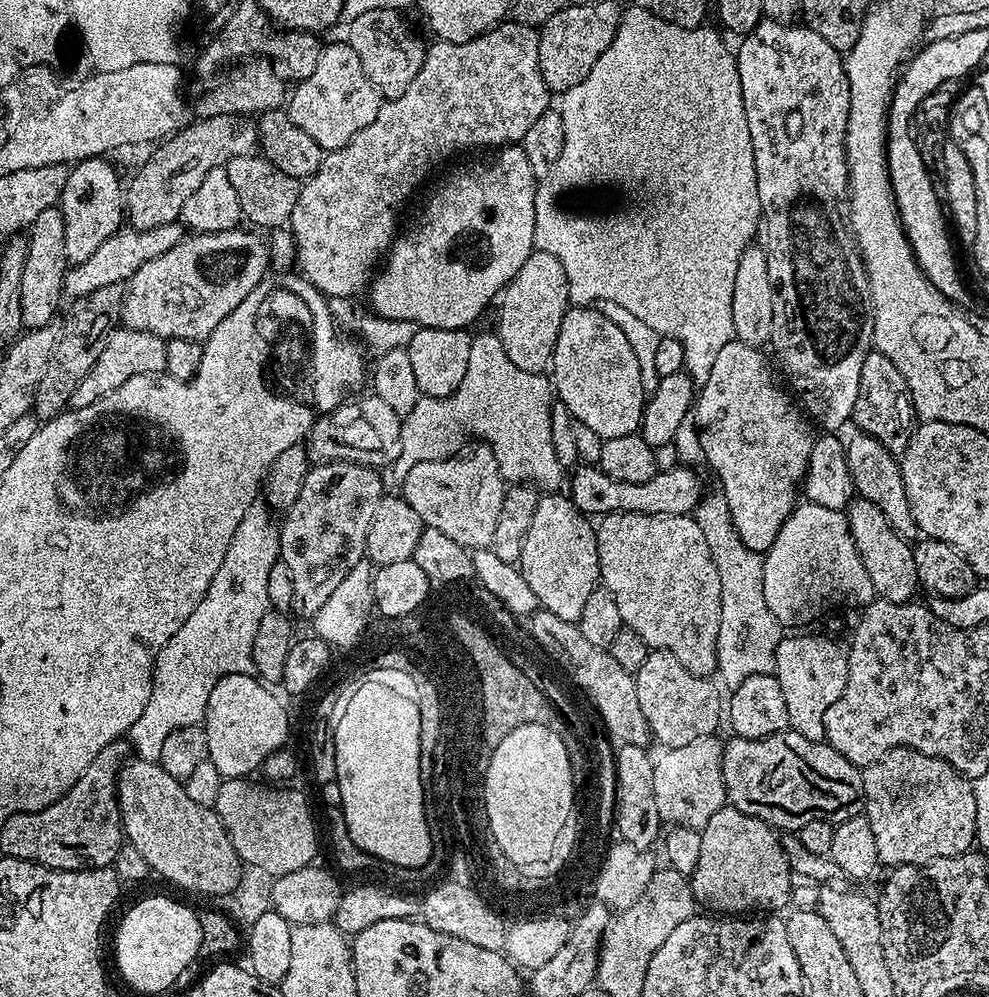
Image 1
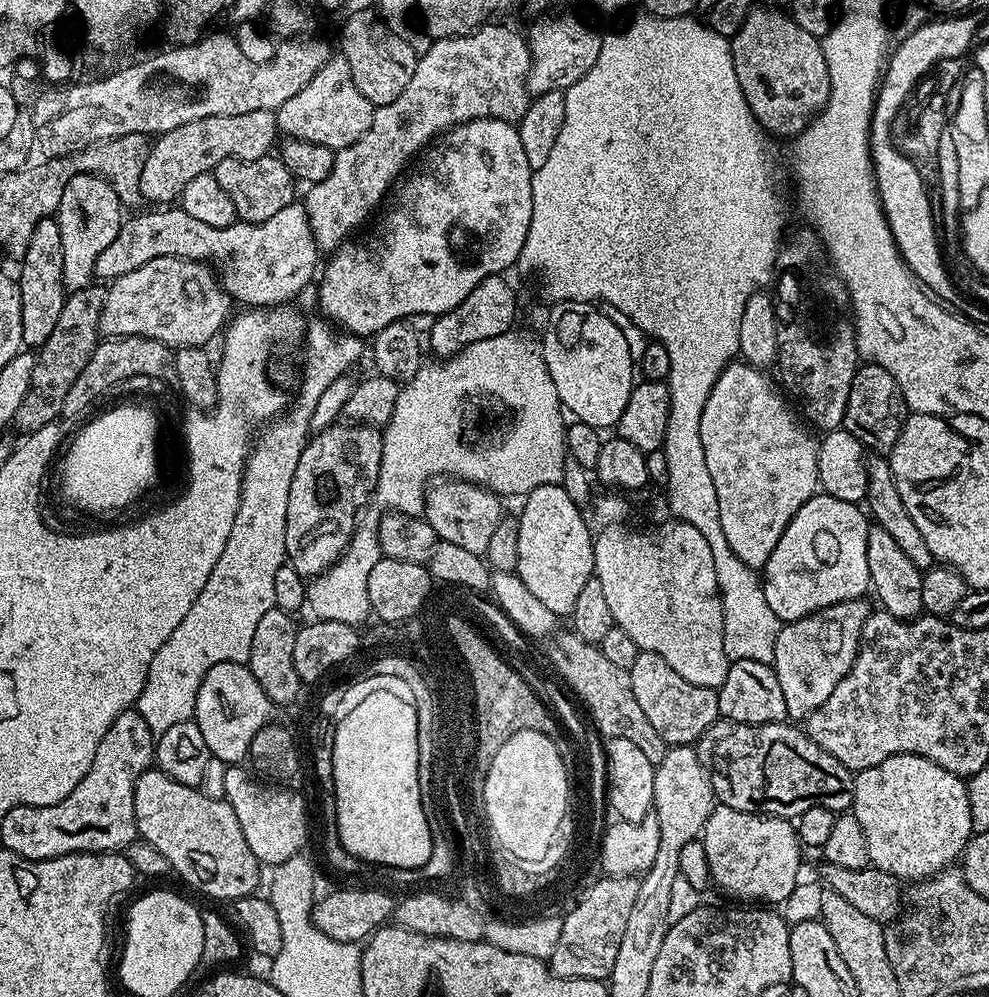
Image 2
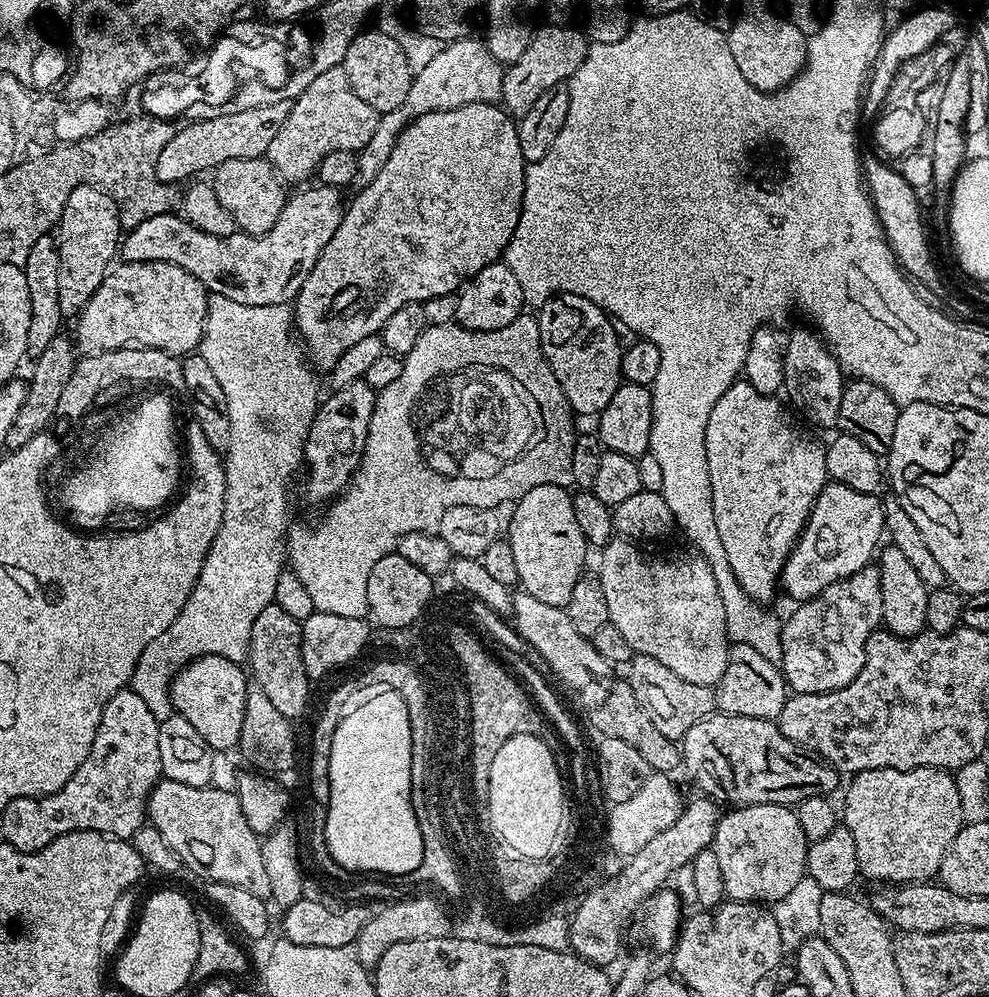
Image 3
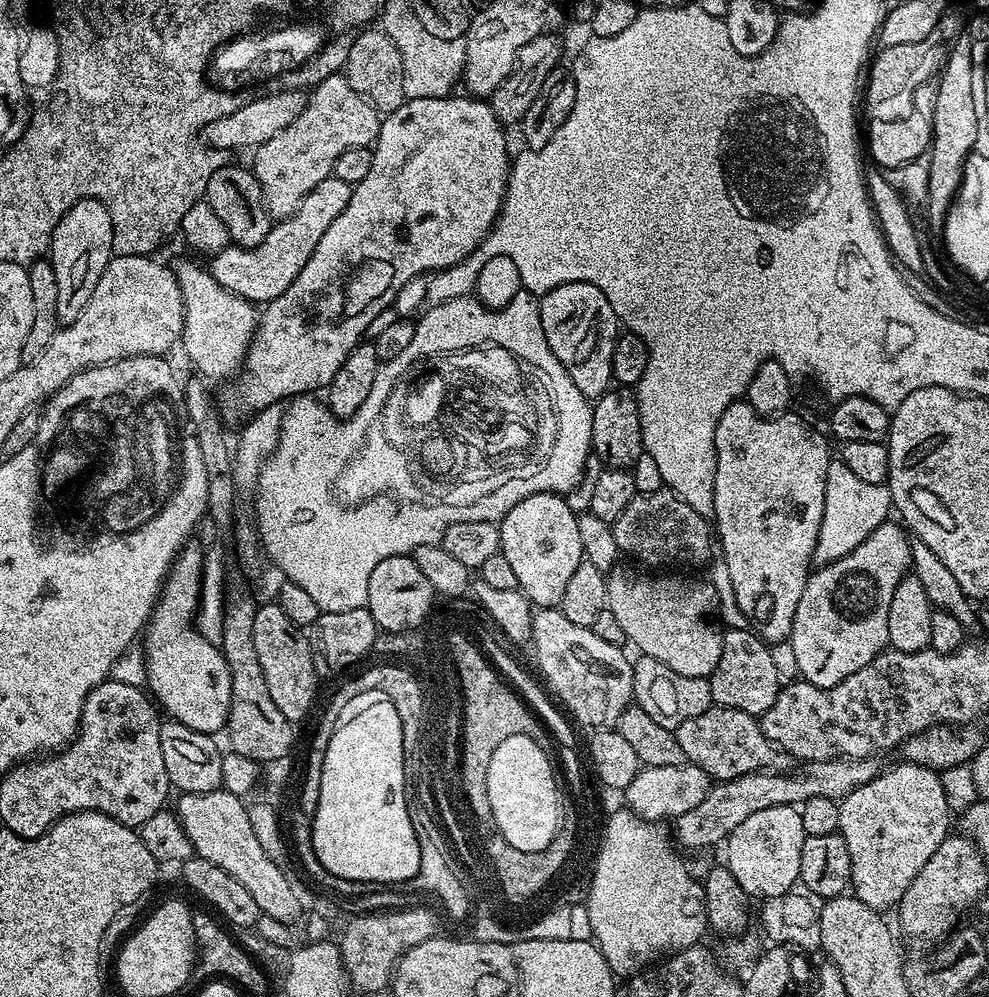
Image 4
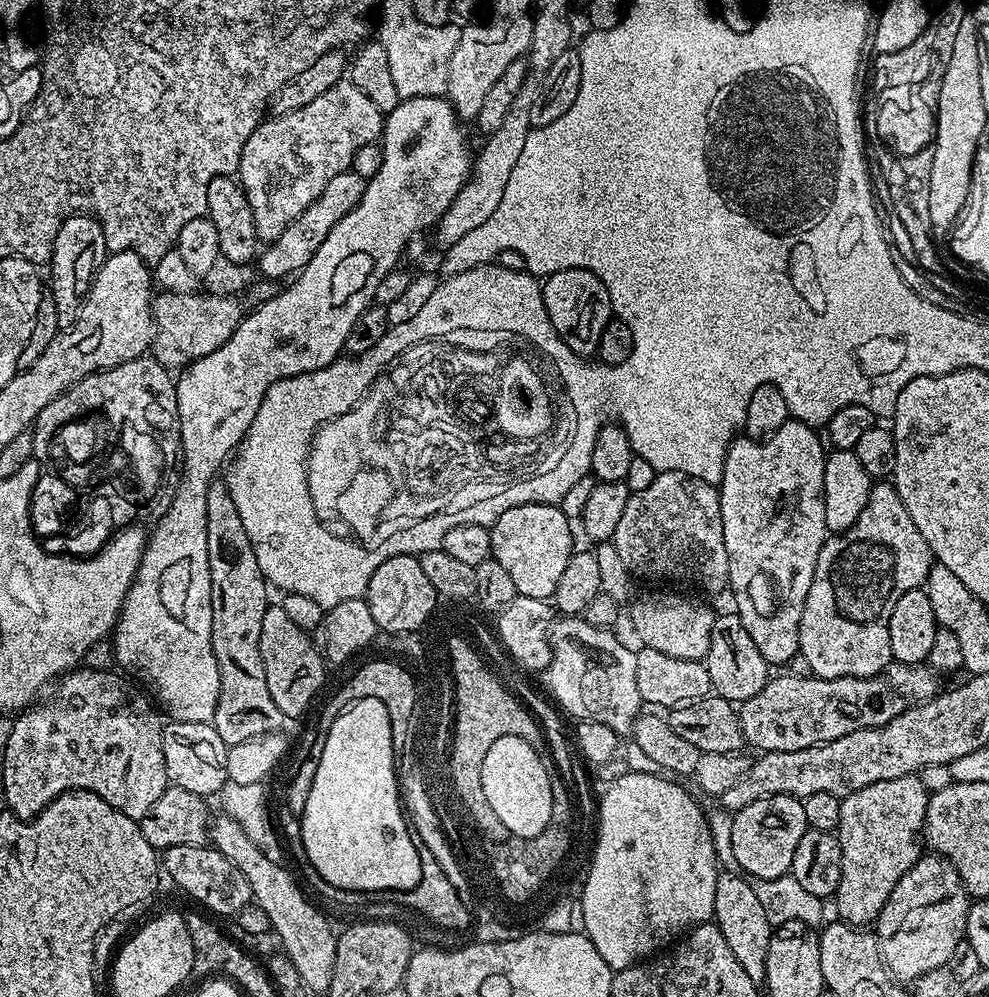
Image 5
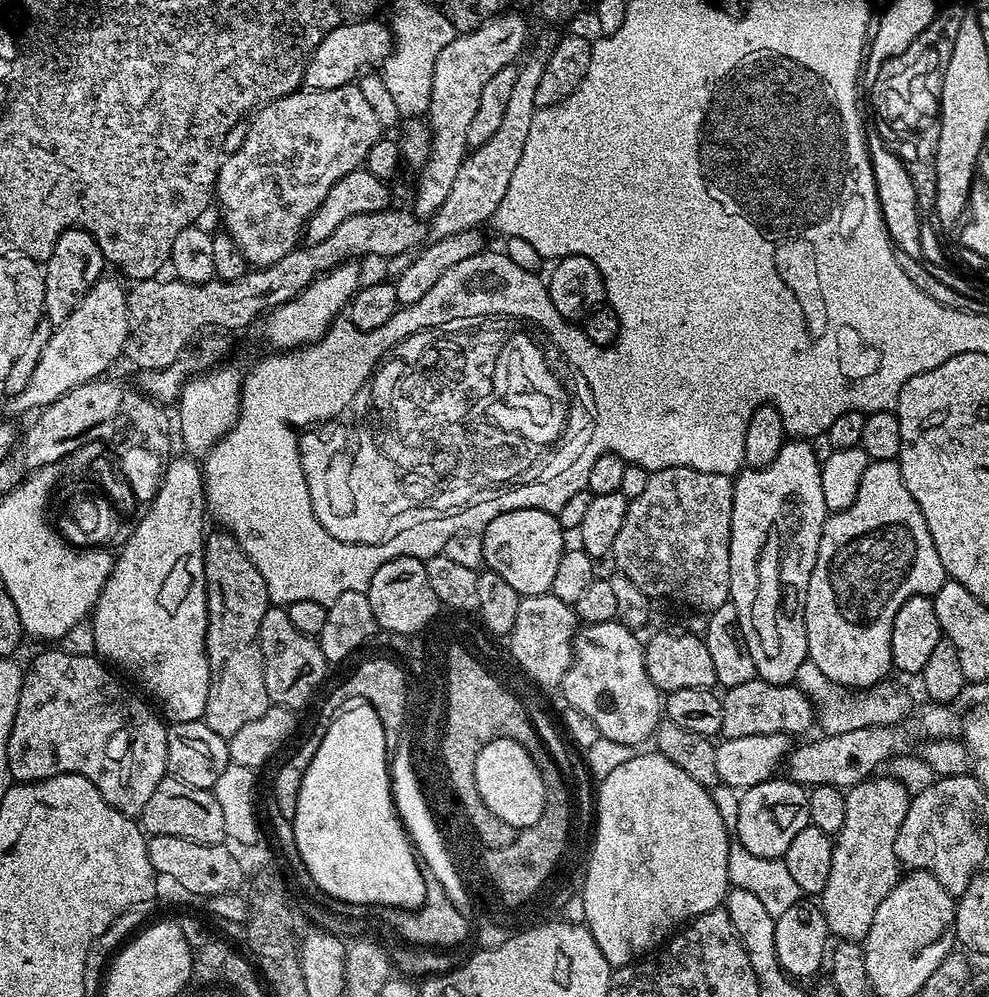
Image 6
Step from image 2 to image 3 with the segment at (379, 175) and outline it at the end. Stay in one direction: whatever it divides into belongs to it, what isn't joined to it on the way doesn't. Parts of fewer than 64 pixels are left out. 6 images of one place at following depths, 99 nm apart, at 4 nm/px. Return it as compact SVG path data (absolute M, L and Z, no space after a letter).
M461 38L445 43L432 61L413 75L410 94L406 94L406 102L402 102L398 110L390 110L377 119L376 129L370 137L370 142L366 142L366 146L360 149L356 157L355 175L361 176L361 181L367 182L376 177L386 158L390 158L394 142L400 137L408 121L415 120L426 112L450 110L474 102L491 104L500 100L505 65L496 60L494 54L490 54L483 39L472 39Z

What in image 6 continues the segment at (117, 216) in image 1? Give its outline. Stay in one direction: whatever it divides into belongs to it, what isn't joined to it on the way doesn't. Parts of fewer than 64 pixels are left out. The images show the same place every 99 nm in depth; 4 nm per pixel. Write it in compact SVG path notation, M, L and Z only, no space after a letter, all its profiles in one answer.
M67 228L54 242L54 250L43 265L44 316L54 326L59 326L74 314L82 298L105 275L106 261L96 239L85 228Z

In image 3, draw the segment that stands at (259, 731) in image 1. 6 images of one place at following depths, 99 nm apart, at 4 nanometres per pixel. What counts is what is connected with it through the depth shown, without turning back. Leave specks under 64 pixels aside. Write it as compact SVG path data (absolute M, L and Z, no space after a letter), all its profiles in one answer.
M199 656L180 669L170 685L175 715L186 718L214 750L232 750L239 745L242 714L246 714L249 677L241 665L221 656Z

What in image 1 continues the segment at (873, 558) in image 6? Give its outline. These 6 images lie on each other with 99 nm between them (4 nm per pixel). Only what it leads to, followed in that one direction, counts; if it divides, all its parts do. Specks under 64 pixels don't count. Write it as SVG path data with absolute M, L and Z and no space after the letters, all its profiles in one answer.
M788 634L778 642L776 651L776 671L774 673L778 686L782 686L782 698L786 698L786 714L791 731L802 734L802 738L820 742L824 740L824 719L826 710L842 698L842 690L846 690L848 681L848 648L828 636L800 636L804 634Z

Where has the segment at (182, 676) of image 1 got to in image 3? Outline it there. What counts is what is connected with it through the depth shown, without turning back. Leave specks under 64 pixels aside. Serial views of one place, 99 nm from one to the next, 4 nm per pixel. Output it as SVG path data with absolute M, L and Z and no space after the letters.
M209 295L198 354L202 358L206 358L206 363L210 366L211 372L218 378L218 386L222 386L222 394L226 394L226 410L230 418L230 442L228 443L228 451L223 453L222 456L224 477L226 478L226 494L222 506L222 526L218 526L218 534L214 534L214 542L202 562L200 577L186 602L186 606L182 606L178 618L174 618L174 622L170 622L168 629L162 634L158 634L158 638L151 640L146 646L146 650L142 650L142 654L134 666L130 681L132 692L138 694L138 698L142 698L142 702L146 702L150 714L154 714L154 718L158 721L173 715L174 709L170 699L170 685L172 679L180 673L180 669L186 667L190 661L196 660L199 656L230 658L238 665L243 665L247 661L250 629L254 627L254 618L258 618L258 614L262 614L262 610L266 610L266 606L274 601L274 586L278 586L278 574L285 571L286 568L286 531L290 524L290 521L288 521L288 483L291 482L296 467L298 469L301 467L304 458L304 443L318 407L318 396L316 400L317 373L305 361L305 365L300 361L300 352L302 353L301 345L294 335L294 312L288 304L242 306L242 302L234 302L231 298Z

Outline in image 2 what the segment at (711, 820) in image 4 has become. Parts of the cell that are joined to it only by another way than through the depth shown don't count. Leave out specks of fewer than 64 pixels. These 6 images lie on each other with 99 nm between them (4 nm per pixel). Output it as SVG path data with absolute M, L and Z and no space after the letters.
M605 875L603 879L590 885L581 894L580 901L567 909L562 919L562 934L558 934L558 946L554 946L554 954L550 957L550 967L555 976L571 980L607 981L614 970L614 962L618 962L618 946L622 946L622 934L626 934L626 922L630 919L630 909L634 906L640 882L634 876Z

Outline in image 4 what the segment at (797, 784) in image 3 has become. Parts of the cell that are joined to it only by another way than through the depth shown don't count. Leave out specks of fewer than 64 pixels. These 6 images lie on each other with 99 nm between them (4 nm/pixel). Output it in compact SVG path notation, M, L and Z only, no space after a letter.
M713 706L698 714L698 718L686 718L674 731L685 761L706 770L709 778L716 782L768 769L773 773L787 772L794 764L793 757L781 752L762 734L759 719L742 710Z

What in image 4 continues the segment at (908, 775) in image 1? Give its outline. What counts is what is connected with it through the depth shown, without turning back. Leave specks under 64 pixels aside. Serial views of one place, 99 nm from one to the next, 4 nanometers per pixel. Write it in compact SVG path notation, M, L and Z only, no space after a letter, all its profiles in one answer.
M899 763L893 768L885 767L879 776L866 782L866 786L858 786L858 790L854 790L839 801L838 831L844 837L846 850L850 850L851 895L857 896L862 902L866 902L866 906L877 910L895 909L899 905L902 894L910 890L910 882L918 878L922 866L930 862L934 850L950 835L948 829L950 805L946 798L946 790L940 781L940 772L921 764Z

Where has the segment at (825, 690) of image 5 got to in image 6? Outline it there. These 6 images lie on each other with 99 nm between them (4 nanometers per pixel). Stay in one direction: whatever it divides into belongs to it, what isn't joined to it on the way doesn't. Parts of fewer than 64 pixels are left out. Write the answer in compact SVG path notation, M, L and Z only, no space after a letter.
M762 679L742 682L742 686L734 686L723 693L720 701L722 706L721 733L727 738L750 738L754 734L784 733L789 738L795 738L799 732L808 732L814 728L814 707L805 693L795 683L771 684Z

